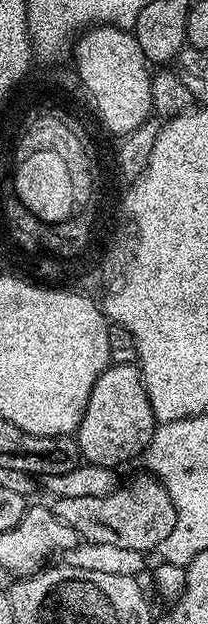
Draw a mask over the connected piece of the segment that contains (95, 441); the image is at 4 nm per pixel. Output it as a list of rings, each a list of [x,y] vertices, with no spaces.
[[[110,364],[95,380],[95,388],[91,388],[83,420],[75,431],[75,441],[88,465],[121,468],[124,462],[144,455],[157,425],[140,369],[136,365]]]

